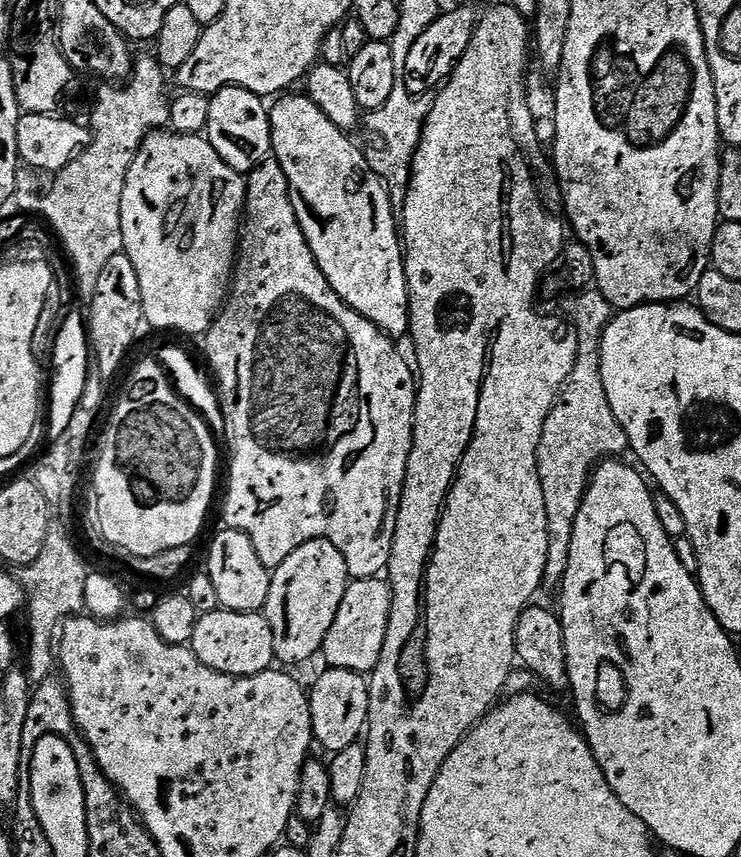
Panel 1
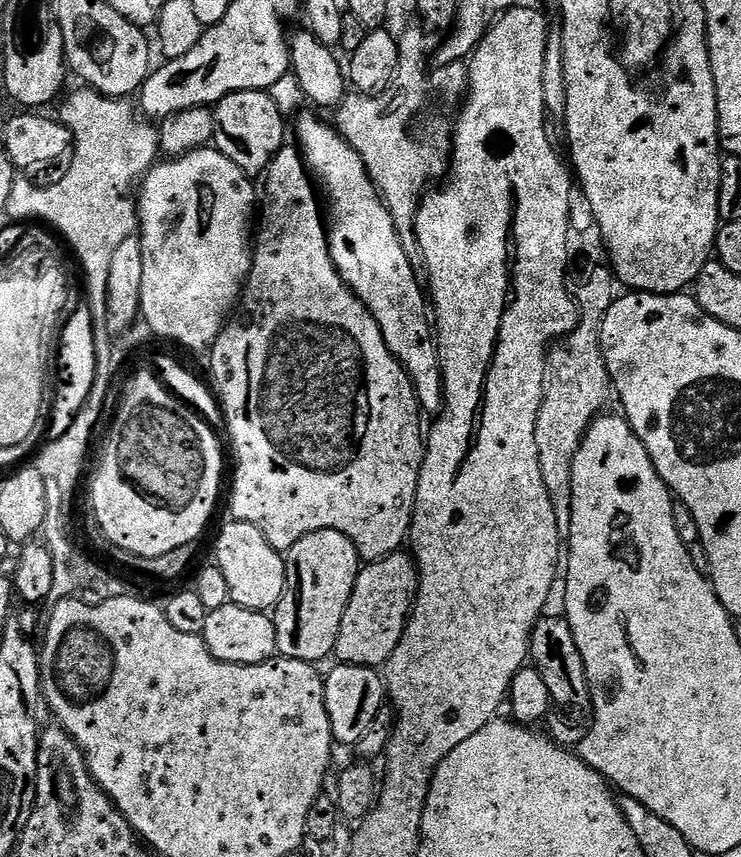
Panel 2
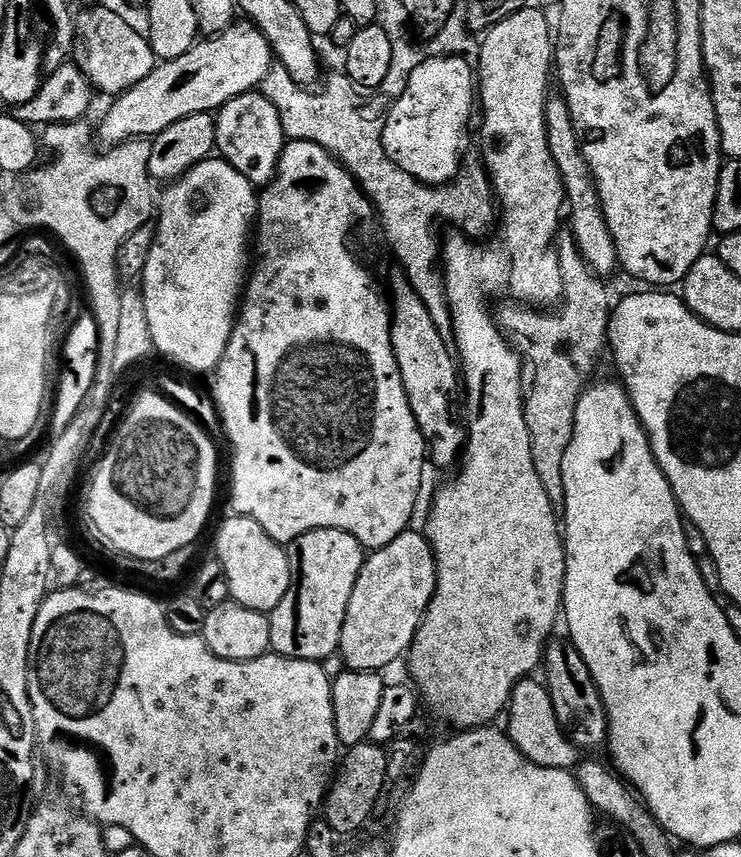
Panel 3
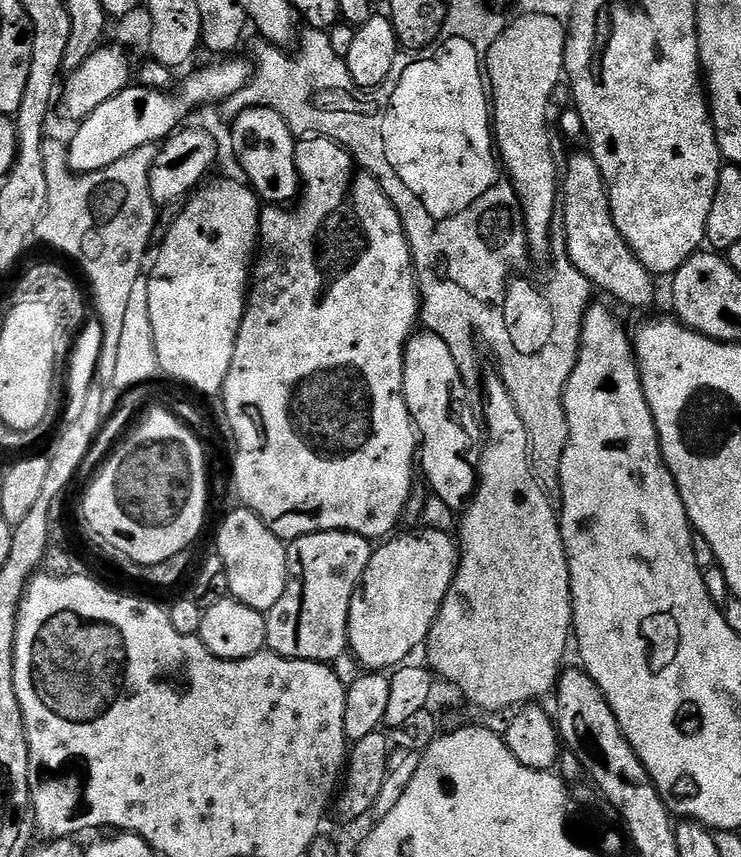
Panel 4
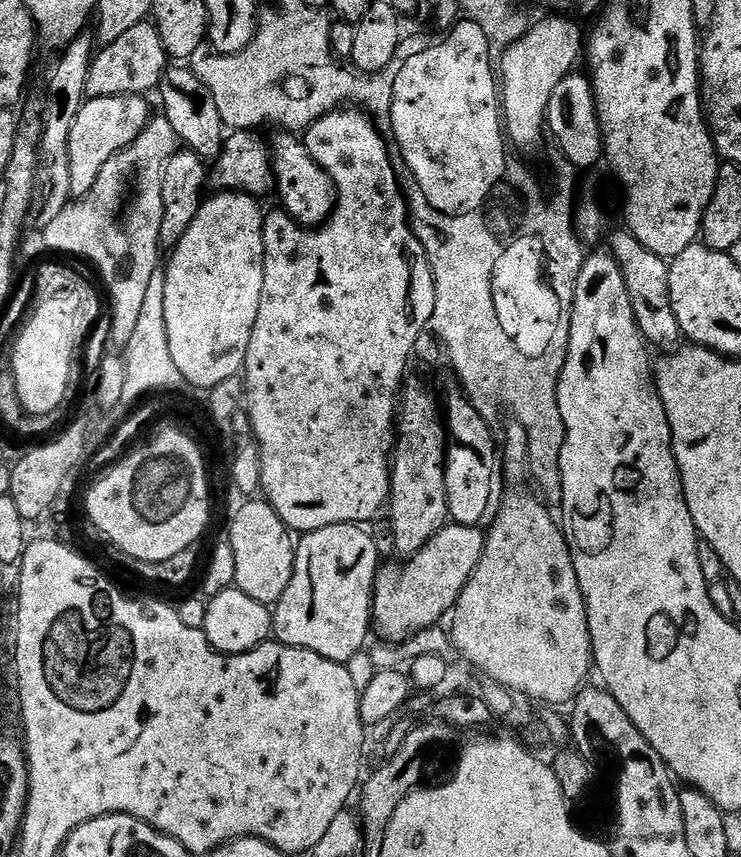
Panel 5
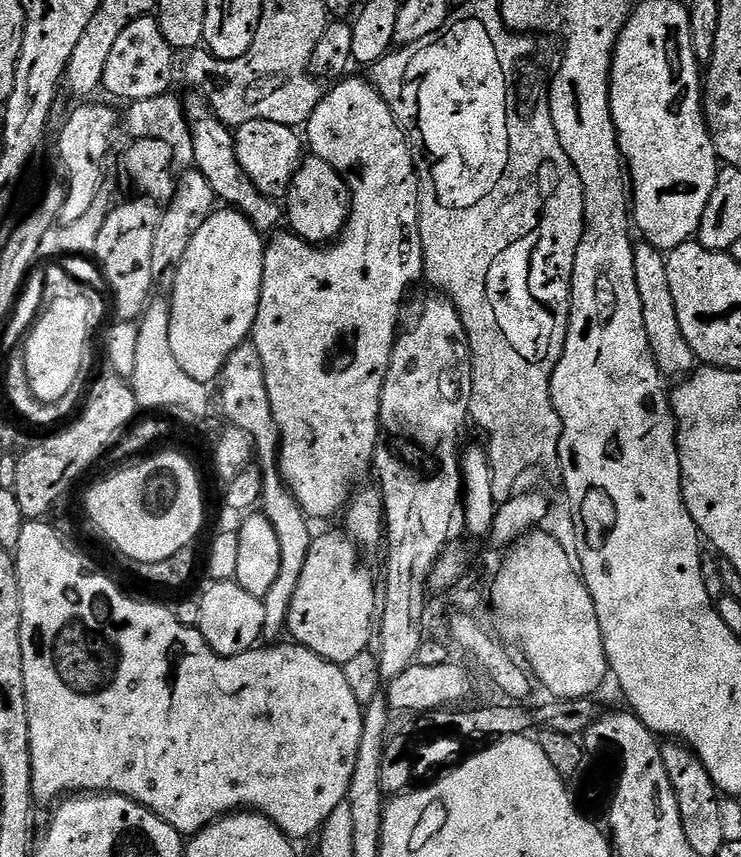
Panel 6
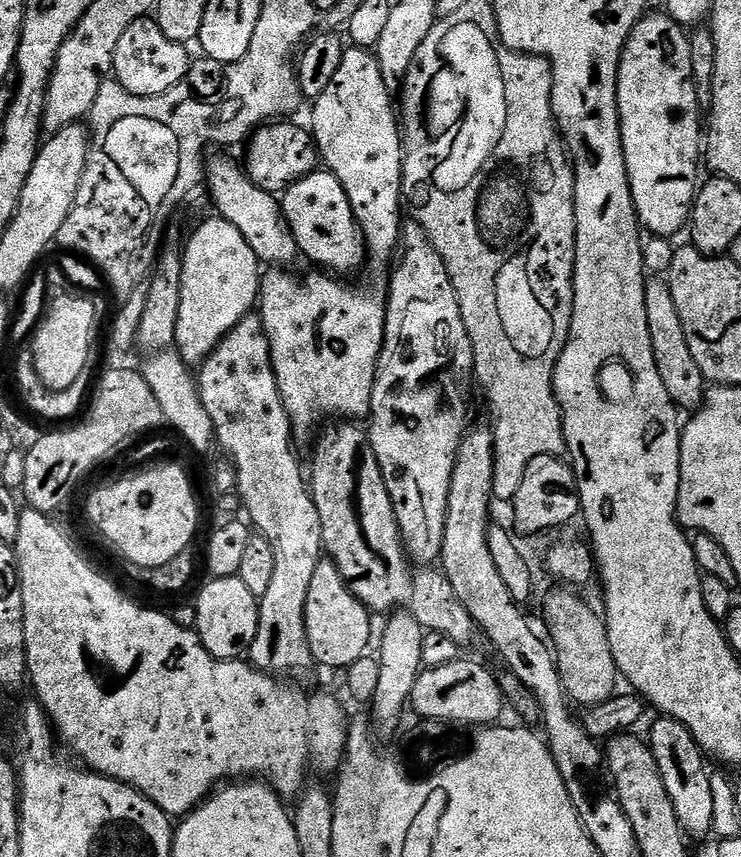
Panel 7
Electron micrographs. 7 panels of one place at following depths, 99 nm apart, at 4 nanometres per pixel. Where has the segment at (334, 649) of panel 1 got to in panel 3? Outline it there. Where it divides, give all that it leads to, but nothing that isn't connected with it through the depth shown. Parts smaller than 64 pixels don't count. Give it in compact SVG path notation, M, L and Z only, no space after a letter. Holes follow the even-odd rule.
M423 531L403 532L394 538L394 542L390 542L390 546L375 549L365 559L358 582L354 582L354 594L350 594L350 606L346 606L346 622L342 626L338 649L339 659L344 659L343 667L354 672L380 672L390 667L399 656L401 659L418 634L435 589L436 559L432 544Z

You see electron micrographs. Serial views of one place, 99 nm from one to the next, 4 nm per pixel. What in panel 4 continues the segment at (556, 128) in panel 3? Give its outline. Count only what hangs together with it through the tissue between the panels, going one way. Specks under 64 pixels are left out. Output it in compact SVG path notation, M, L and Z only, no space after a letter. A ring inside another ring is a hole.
M581 150L562 164L562 179L558 184L562 193L562 216L564 212L564 244L572 265L587 278L593 289L609 292L616 300L632 308L648 308L656 296L654 277L638 262L630 250L626 238L614 226L610 210L608 187L594 162L591 152Z

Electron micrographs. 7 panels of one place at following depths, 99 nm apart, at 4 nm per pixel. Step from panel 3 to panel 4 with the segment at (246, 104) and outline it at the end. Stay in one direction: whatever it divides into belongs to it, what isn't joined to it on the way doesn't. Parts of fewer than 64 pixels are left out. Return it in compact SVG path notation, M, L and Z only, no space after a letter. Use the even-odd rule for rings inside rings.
M247 108L245 112L239 112L231 124L232 148L244 171L243 179L265 205L291 205L302 191L300 172L296 169L298 140L282 114L269 108Z

